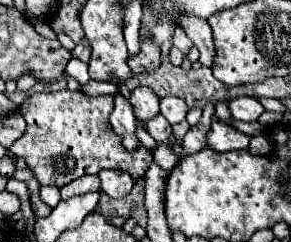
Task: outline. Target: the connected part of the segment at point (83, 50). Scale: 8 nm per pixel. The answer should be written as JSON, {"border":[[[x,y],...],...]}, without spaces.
{"border":[[[87,37],[81,43],[75,45],[75,49],[71,51],[71,55],[75,59],[79,59],[79,61],[85,61],[85,63],[87,63],[87,59],[91,59],[91,45],[87,43]]]}

